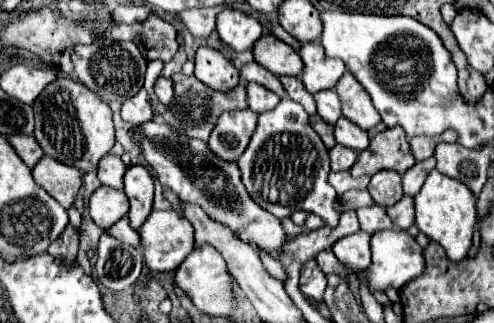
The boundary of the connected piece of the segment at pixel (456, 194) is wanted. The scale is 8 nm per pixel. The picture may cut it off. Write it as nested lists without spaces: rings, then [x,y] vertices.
[[[437,169],[429,173],[425,185],[415,195],[415,225],[431,241],[437,241],[451,261],[461,261],[467,257],[473,245],[473,229],[477,223],[477,197],[467,189],[467,185],[441,175]]]

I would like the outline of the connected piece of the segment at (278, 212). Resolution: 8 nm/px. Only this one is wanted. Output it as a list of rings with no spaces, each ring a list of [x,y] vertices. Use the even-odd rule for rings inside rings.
[[[283,99],[275,109],[261,113],[257,129],[237,163],[251,199],[275,217],[285,219],[293,211],[303,209],[323,217],[327,225],[337,225],[339,213],[333,209],[337,193],[327,183],[329,153],[309,125],[309,115],[299,103]]]

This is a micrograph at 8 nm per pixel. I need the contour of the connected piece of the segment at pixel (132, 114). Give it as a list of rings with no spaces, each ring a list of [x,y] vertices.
[[[141,89],[135,97],[127,99],[121,107],[121,117],[125,121],[129,121],[131,125],[151,121],[155,117],[155,111],[153,111],[153,103],[151,103],[149,93],[145,89]]]

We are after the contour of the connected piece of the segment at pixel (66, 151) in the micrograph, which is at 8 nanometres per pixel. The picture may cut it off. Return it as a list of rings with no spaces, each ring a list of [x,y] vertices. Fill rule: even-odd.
[[[59,77],[55,85],[47,85],[47,89],[39,95],[39,101],[33,103],[35,111],[35,133],[33,137],[43,147],[45,155],[77,167],[81,171],[97,171],[97,165],[101,157],[105,157],[113,143],[115,143],[115,131],[113,131],[113,119],[109,105],[91,93],[85,85]]]

